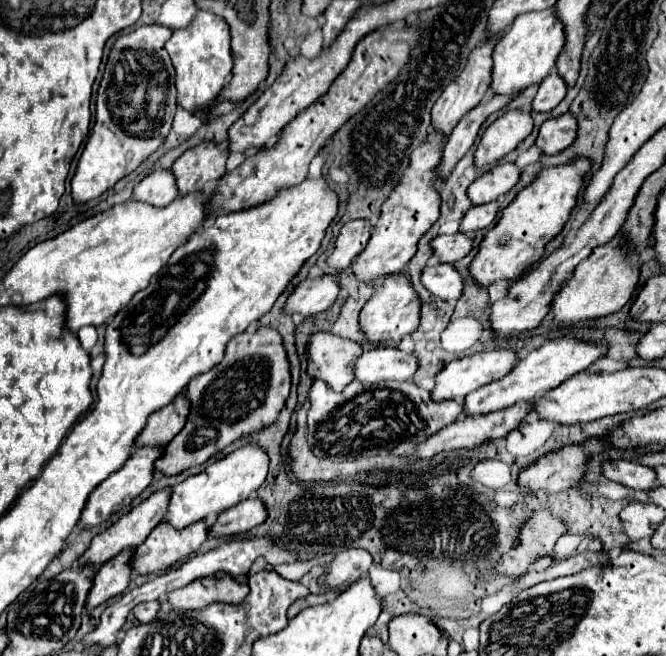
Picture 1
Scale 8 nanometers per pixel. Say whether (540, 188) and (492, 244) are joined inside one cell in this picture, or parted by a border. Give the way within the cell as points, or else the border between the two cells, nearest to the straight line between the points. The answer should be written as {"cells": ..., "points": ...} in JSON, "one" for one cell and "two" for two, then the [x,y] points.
{"cells":"one","points":[[515,225]]}

